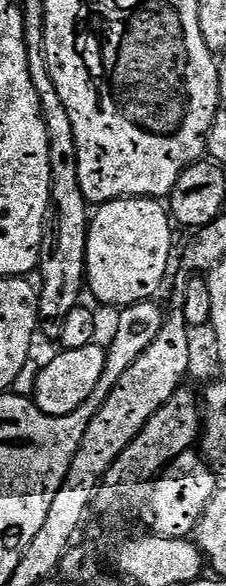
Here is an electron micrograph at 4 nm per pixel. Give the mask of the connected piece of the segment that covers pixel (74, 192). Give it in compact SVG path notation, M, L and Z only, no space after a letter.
M31 44L31 56L27 59L29 78L33 78L33 86L39 95L39 105L43 107L43 120L47 123L47 145L51 163L51 204L47 208L47 227L43 233L37 265L38 275L43 275L43 281L38 281L37 284L38 331L42 335L44 332L52 342L58 342L65 317L69 310L79 307L79 296L85 291L87 227L91 225L92 213L77 178L77 144L73 138L73 124L69 122L69 110L65 110L65 102L61 102L57 86L53 86L49 62L43 64L43 49L45 48L39 48L39 44Z

